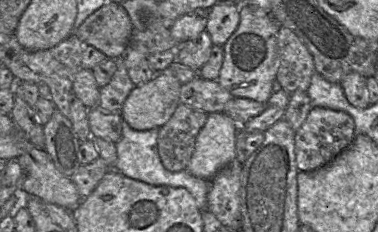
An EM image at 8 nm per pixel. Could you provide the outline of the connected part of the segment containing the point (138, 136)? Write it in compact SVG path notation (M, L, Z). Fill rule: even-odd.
M122 119L122 137L117 143L115 143L117 160L113 168L110 169L149 185L186 188L194 197L197 206L202 211L202 209L205 209L207 205L207 194L210 189L211 180L195 177L188 170L182 170L179 172L171 172L167 170L163 166L158 154L158 133L158 129L145 131L134 130Z

